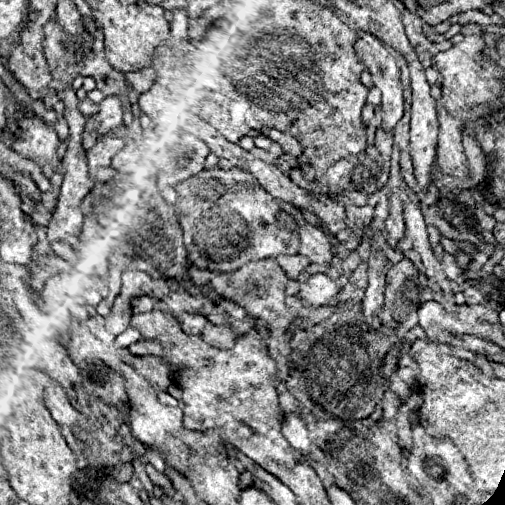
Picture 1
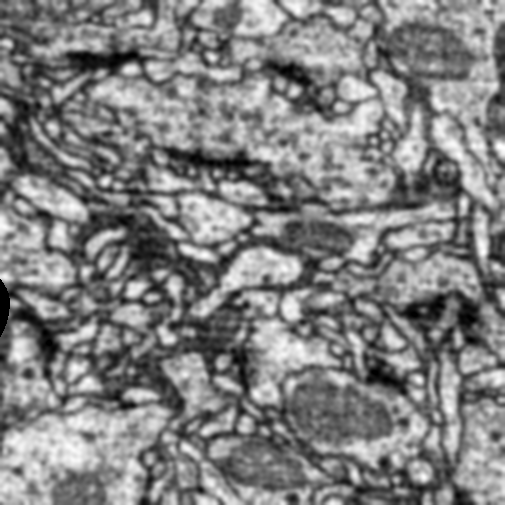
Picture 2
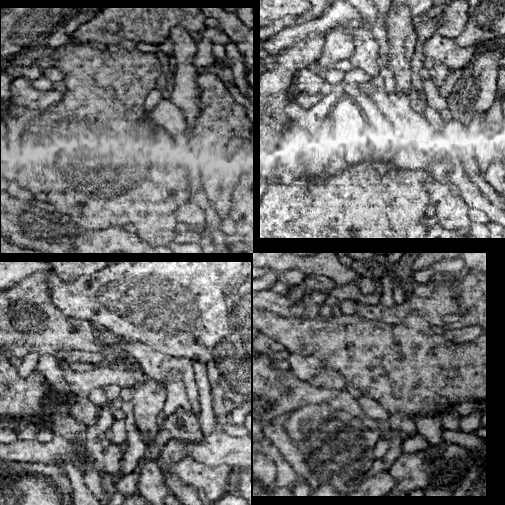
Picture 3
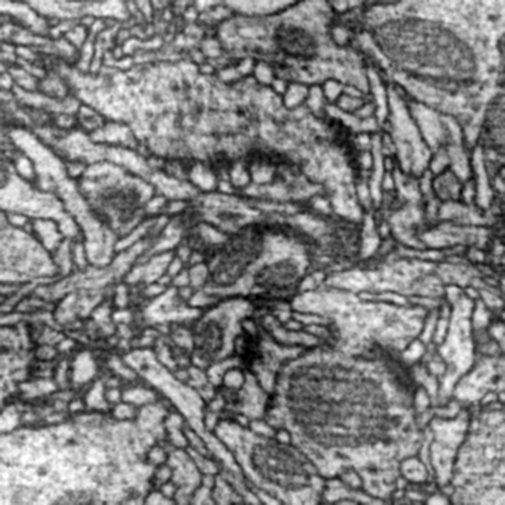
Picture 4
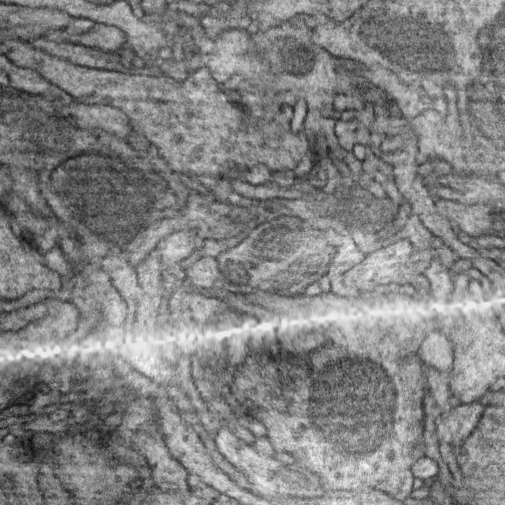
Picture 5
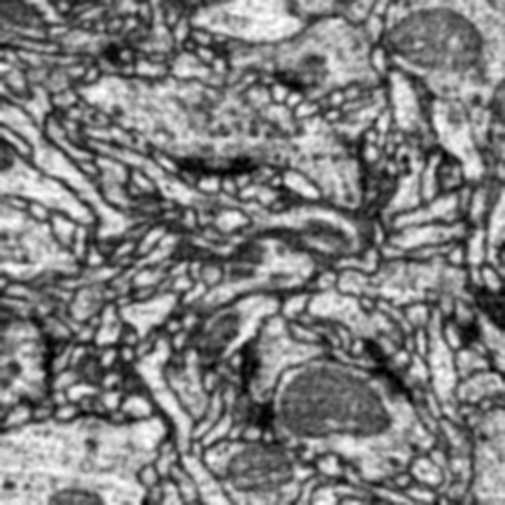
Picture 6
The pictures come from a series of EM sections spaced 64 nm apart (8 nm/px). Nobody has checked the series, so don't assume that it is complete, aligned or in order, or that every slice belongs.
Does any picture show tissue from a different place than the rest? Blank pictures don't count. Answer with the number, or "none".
none

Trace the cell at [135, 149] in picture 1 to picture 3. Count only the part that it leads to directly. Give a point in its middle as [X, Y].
[139, 19]

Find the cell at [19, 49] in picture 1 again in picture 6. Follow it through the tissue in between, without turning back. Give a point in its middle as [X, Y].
[494, 284]

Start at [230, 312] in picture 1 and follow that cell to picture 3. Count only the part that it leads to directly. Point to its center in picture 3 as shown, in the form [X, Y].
[430, 426]

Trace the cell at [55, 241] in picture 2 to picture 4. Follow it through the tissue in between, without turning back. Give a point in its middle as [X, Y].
[46, 230]

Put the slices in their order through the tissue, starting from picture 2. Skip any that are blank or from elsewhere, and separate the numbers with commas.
2, 6, 4, 3, 5, 1

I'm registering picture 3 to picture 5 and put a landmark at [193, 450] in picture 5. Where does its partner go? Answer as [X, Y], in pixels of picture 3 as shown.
[471, 185]

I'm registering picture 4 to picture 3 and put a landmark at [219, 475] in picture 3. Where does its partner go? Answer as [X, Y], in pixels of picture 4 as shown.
[491, 235]

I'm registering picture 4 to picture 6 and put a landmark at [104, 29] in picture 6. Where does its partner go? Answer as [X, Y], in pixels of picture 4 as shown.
[106, 22]

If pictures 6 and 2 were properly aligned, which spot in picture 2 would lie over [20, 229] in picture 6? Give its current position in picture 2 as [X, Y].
[9, 230]

